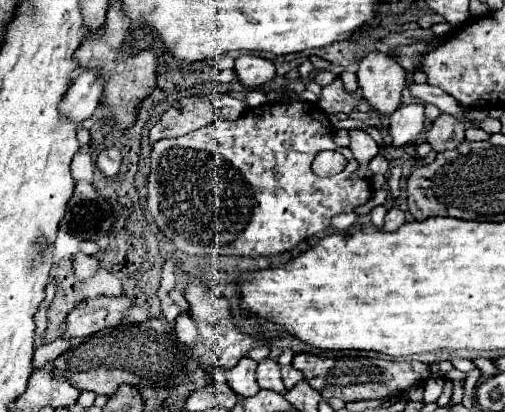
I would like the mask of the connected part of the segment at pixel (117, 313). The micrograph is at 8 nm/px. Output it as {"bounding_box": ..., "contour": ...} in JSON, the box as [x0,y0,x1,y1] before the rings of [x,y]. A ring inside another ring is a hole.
{"bounding_box":[63,296,131,338],"contour":[[[97,296],[79,302],[67,316],[63,338],[85,338],[99,330],[113,328],[121,322],[127,308],[131,306],[131,300],[127,296]]]}

